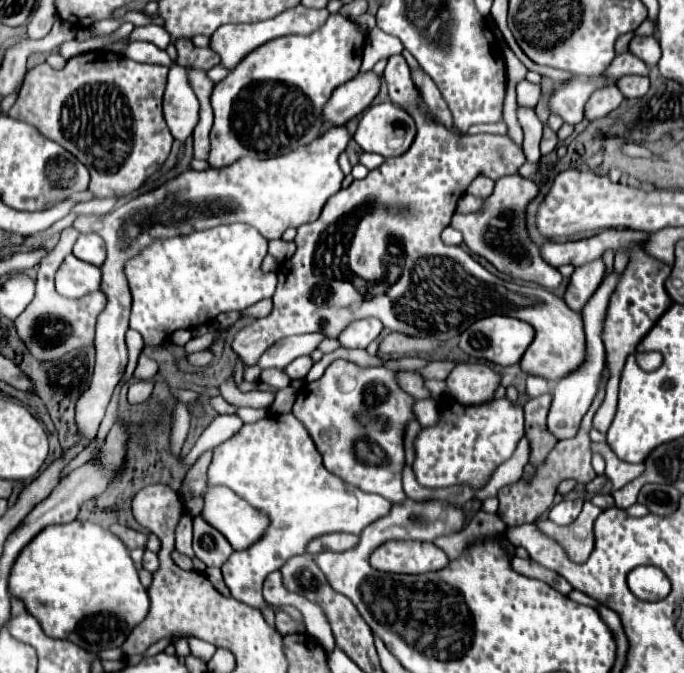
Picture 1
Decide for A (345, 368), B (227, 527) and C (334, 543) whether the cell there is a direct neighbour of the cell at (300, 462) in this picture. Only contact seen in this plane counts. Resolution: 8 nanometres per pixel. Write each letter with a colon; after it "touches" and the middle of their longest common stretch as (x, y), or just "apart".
A: touches (329, 470)
B: touches (252, 506)
C: touches (331, 532)

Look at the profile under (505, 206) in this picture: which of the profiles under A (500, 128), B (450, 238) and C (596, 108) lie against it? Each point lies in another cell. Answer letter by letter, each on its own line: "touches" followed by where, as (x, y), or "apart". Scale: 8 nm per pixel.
A: apart
B: touches (460, 232)
C: apart

